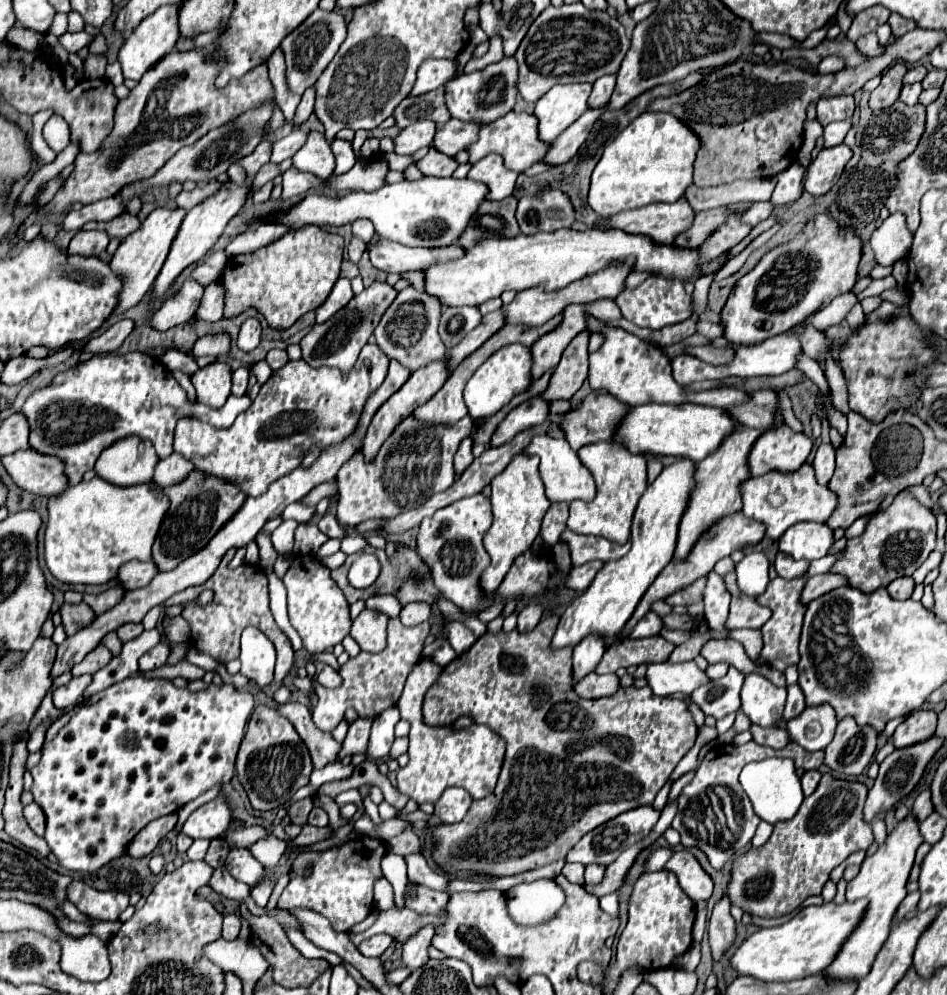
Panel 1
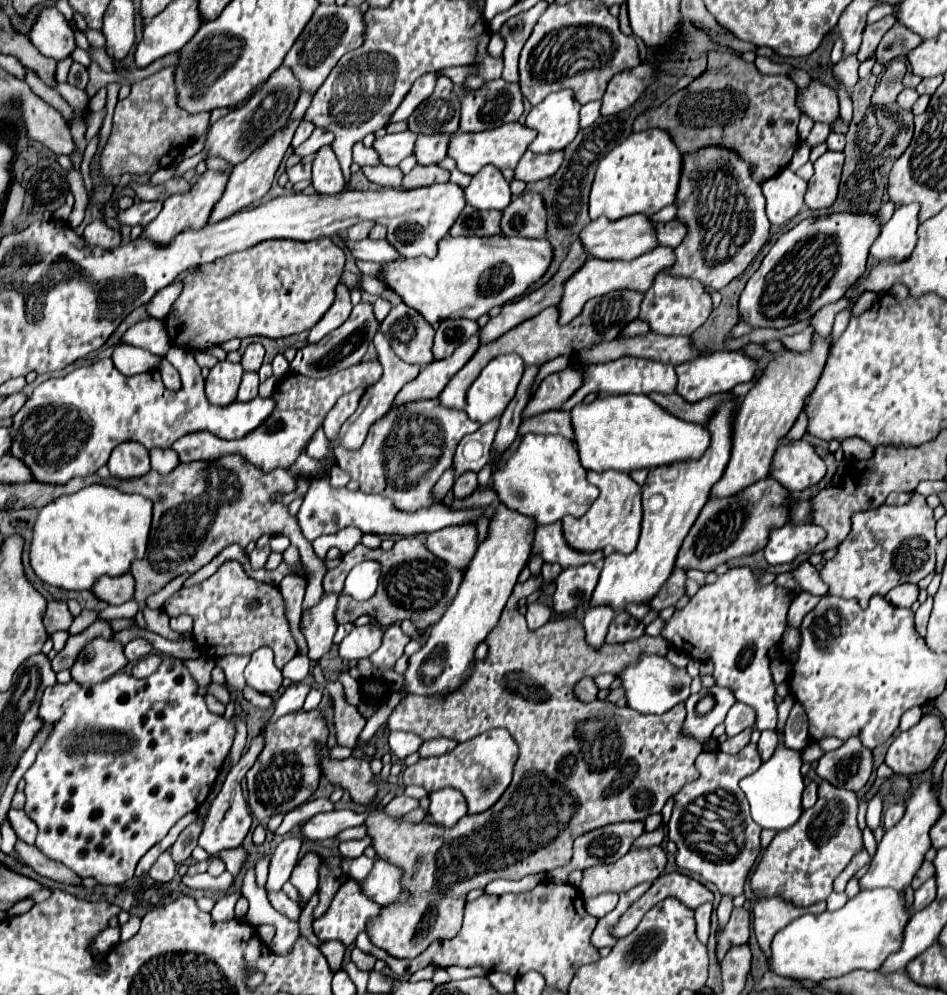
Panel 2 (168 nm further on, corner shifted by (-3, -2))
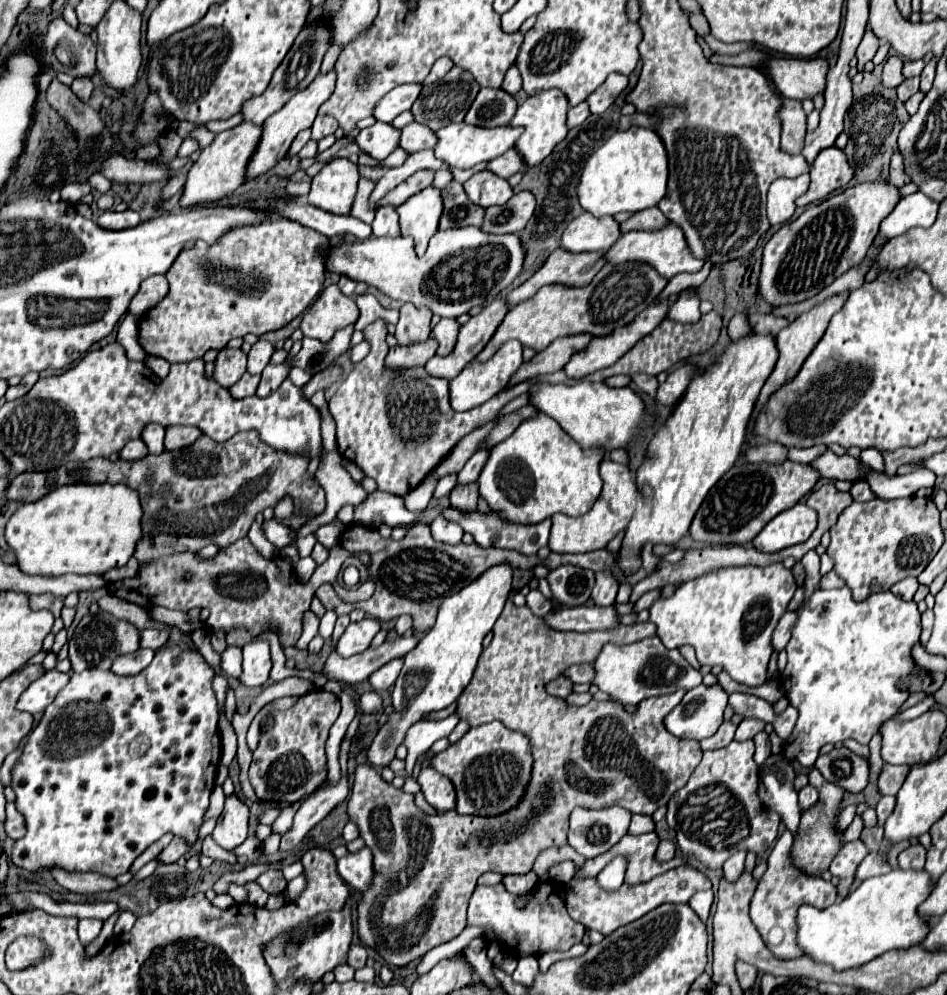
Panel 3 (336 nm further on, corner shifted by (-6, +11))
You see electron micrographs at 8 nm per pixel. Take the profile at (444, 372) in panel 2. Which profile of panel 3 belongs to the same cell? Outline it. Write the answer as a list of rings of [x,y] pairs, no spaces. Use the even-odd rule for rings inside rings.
[[[502,297],[494,299],[488,307],[484,307],[478,315],[474,315],[468,323],[460,327],[454,351],[448,357],[434,355],[426,363],[426,371],[434,377],[454,379],[486,347],[486,343],[492,339],[506,313],[508,313],[506,299]]]

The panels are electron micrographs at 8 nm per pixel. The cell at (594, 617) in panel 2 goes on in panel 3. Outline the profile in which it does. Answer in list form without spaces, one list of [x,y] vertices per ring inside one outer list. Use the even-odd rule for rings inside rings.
[[[598,571],[596,573],[596,585],[592,591],[592,599],[600,607],[608,607],[614,603],[618,593],[618,581],[614,579],[612,571]]]

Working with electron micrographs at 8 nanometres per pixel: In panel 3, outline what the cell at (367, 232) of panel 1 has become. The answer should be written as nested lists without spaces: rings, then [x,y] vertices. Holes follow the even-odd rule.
[[[386,205],[386,207],[380,207],[376,211],[376,219],[372,223],[372,233],[376,237],[398,237],[400,235],[400,225],[398,225],[398,215],[394,211],[392,205]]]

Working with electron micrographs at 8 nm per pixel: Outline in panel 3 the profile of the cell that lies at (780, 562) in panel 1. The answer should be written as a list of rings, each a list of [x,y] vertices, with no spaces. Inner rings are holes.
[[[830,571],[828,575],[824,575],[822,581],[820,581],[820,587],[822,589],[840,589],[842,585],[844,585],[844,581],[834,571]]]

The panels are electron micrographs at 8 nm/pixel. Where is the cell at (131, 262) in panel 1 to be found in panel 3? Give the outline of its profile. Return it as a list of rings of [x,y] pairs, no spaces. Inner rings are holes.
[[[240,123],[238,127],[218,133],[214,141],[202,149],[198,161],[192,165],[188,173],[188,181],[184,185],[184,195],[180,199],[180,207],[198,205],[204,201],[218,201],[230,195],[244,183],[244,171],[248,167],[248,159],[252,159],[252,151],[256,151],[256,143],[260,143],[260,127],[254,123]]]

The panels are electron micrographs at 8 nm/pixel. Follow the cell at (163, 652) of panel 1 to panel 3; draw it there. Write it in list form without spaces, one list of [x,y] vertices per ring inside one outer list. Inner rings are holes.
[[[138,649],[132,655],[118,655],[110,669],[116,675],[138,675],[142,669],[146,669],[150,665],[152,657],[154,657],[152,649]]]

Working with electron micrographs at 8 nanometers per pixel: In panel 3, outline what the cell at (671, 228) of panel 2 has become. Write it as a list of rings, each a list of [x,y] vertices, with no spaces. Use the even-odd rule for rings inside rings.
[[[650,207],[650,209],[644,209],[644,211],[632,215],[624,223],[620,223],[620,231],[622,231],[622,235],[628,233],[628,231],[632,231],[632,229],[654,231],[654,229],[664,227],[666,223],[668,223],[668,219],[662,215],[662,211],[658,207]]]

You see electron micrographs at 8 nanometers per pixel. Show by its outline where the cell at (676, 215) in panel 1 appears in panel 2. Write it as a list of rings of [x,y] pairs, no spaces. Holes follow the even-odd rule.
[[[625,216],[625,220],[605,220],[597,218],[593,220],[581,234],[583,248],[589,256],[601,258],[601,260],[633,260],[653,248],[657,248],[657,236],[653,236],[653,226],[649,216]]]

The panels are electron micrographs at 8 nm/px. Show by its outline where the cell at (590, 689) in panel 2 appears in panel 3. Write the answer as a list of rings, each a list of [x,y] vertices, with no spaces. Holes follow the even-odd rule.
[[[560,675],[560,677],[552,679],[552,683],[548,683],[546,691],[548,691],[550,695],[556,695],[556,697],[562,697],[562,699],[564,699],[564,697],[568,697],[568,695],[572,693],[572,681]]]

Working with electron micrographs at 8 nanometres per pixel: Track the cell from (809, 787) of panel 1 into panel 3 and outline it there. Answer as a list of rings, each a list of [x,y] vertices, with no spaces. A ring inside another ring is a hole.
[[[806,785],[806,787],[798,793],[798,801],[800,801],[802,811],[806,811],[806,809],[810,809],[814,803],[818,803],[818,791],[816,791],[812,785]]]

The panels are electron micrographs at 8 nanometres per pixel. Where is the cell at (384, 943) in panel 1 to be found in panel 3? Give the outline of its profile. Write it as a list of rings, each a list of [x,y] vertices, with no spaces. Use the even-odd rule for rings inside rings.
[[[352,945],[350,951],[348,951],[348,959],[346,963],[354,969],[360,969],[366,965],[366,949],[362,945]]]

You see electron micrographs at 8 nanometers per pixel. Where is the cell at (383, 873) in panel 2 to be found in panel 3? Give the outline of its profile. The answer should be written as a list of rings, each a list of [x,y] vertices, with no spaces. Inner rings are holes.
[[[368,847],[356,851],[356,853],[346,853],[344,857],[336,859],[336,869],[338,875],[356,891],[366,891],[370,881],[372,881],[372,853]]]

